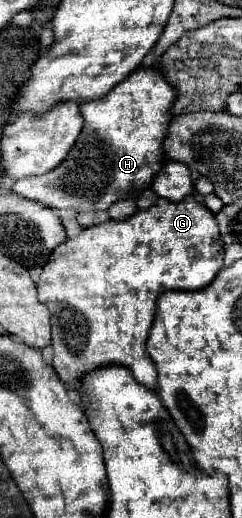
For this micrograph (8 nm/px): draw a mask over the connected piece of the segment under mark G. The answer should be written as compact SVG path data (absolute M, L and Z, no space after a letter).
M193 197L181 201L181 203L169 203L167 199L161 199L155 207L151 209L145 209L145 211L137 211L135 215L131 215L127 221L109 221L109 223L101 223L97 227L91 227L91 229L83 229L75 239L67 239L65 243L61 243L53 253L51 253L51 259L49 263L43 267L41 271L41 279L37 281L37 291L39 291L39 301L45 303L51 311L51 327L53 327L53 367L59 375L59 379L67 385L69 391L77 391L79 387L79 381L83 379L83 375L99 369L99 367L107 367L107 365L121 365L121 367L127 367L133 371L133 377L137 383L145 385L147 389L151 391L157 391L157 371L155 371L155 365L149 357L149 353L145 351L145 343L147 343L147 335L149 335L149 329L151 329L151 323L155 319L155 303L157 303L157 297L163 293L163 291L197 291L197 289L203 289L207 287L213 277L219 273L219 269L223 267L223 243L221 243L221 237L219 237L219 229L217 229L217 221L215 221L215 215L205 207L201 205L199 201L195 201Z

